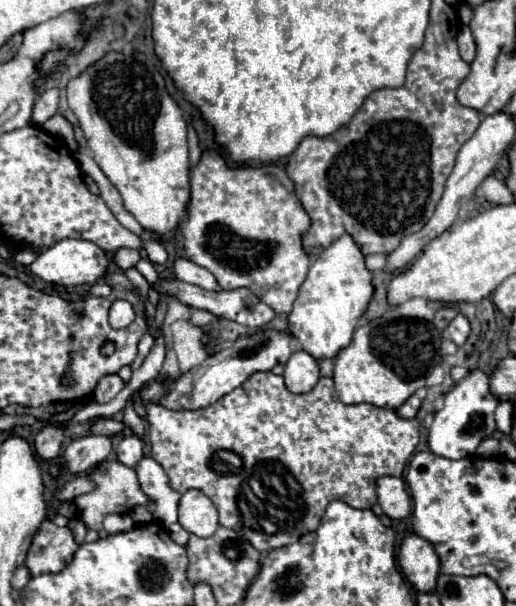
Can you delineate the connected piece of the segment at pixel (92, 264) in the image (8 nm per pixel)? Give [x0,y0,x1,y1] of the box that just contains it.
[29,239,109,287]

